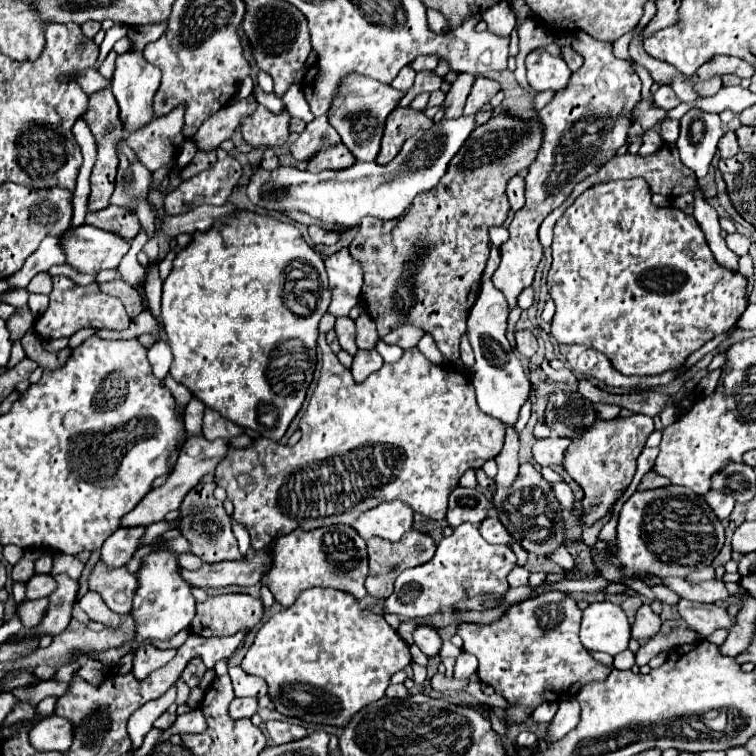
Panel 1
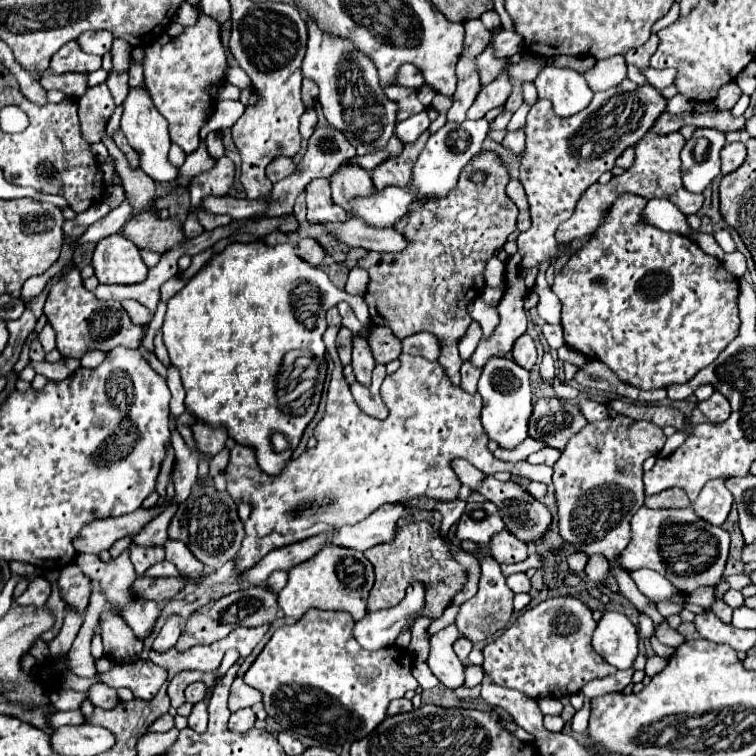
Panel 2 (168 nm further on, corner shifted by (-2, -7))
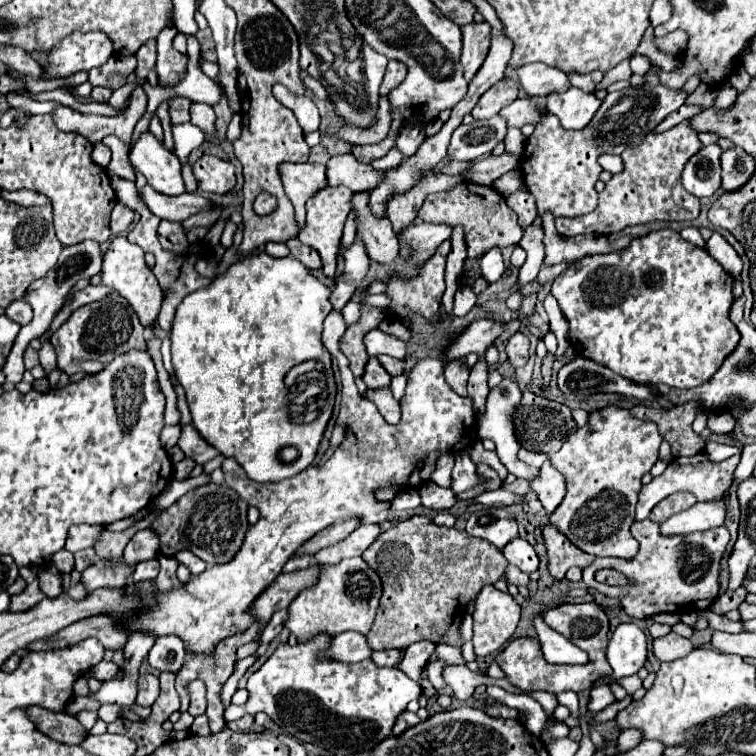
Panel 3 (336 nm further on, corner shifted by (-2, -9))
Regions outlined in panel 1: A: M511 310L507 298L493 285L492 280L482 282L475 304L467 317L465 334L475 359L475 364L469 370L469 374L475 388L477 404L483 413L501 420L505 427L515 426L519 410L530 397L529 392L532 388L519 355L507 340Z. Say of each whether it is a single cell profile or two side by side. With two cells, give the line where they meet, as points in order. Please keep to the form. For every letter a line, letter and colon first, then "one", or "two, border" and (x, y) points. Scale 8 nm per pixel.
A: one

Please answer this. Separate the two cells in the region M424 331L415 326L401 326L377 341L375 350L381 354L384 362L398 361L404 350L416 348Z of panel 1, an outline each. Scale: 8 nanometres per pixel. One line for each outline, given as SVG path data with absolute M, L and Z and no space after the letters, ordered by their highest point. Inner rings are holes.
M401 326L385 335L381 340L389 346L399 346L401 349L409 350L416 348L423 334L424 331L418 327Z
M381 339L380 341L377 341L374 348L377 352L379 352L379 354L381 354L381 357L383 357L383 360L386 363L398 361L398 359L400 359L404 354L404 349L401 349L401 347L389 346Z

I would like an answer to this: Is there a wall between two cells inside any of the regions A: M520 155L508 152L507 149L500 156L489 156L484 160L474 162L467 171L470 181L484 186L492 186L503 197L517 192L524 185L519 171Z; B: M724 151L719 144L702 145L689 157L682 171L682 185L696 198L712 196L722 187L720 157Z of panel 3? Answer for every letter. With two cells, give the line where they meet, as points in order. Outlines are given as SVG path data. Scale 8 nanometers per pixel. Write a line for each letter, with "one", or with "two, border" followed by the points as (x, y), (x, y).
A: two, border (518, 168), (506, 171), (497, 177), (491, 185)
B: one

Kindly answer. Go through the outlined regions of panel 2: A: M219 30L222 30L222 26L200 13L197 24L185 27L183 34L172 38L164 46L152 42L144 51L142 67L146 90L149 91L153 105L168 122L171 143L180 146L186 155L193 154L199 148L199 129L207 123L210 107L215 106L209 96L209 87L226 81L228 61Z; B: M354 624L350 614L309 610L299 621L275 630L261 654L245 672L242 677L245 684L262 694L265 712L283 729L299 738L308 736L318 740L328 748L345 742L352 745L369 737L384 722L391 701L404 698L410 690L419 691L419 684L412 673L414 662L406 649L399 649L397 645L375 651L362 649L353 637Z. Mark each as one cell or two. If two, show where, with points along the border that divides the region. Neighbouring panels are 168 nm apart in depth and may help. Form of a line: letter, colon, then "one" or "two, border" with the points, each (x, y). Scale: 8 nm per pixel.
A: one
B: one

